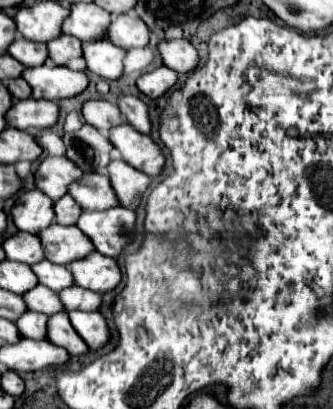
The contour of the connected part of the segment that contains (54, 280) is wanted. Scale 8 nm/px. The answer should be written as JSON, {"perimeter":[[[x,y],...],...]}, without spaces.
{"perimeter":[[[43,260],[35,266],[31,266],[33,272],[37,274],[39,282],[47,288],[51,288],[53,292],[59,292],[59,290],[65,290],[67,286],[75,284],[75,280],[71,278],[71,272],[65,268],[65,266],[57,266],[57,264],[51,264],[49,260]]]}

